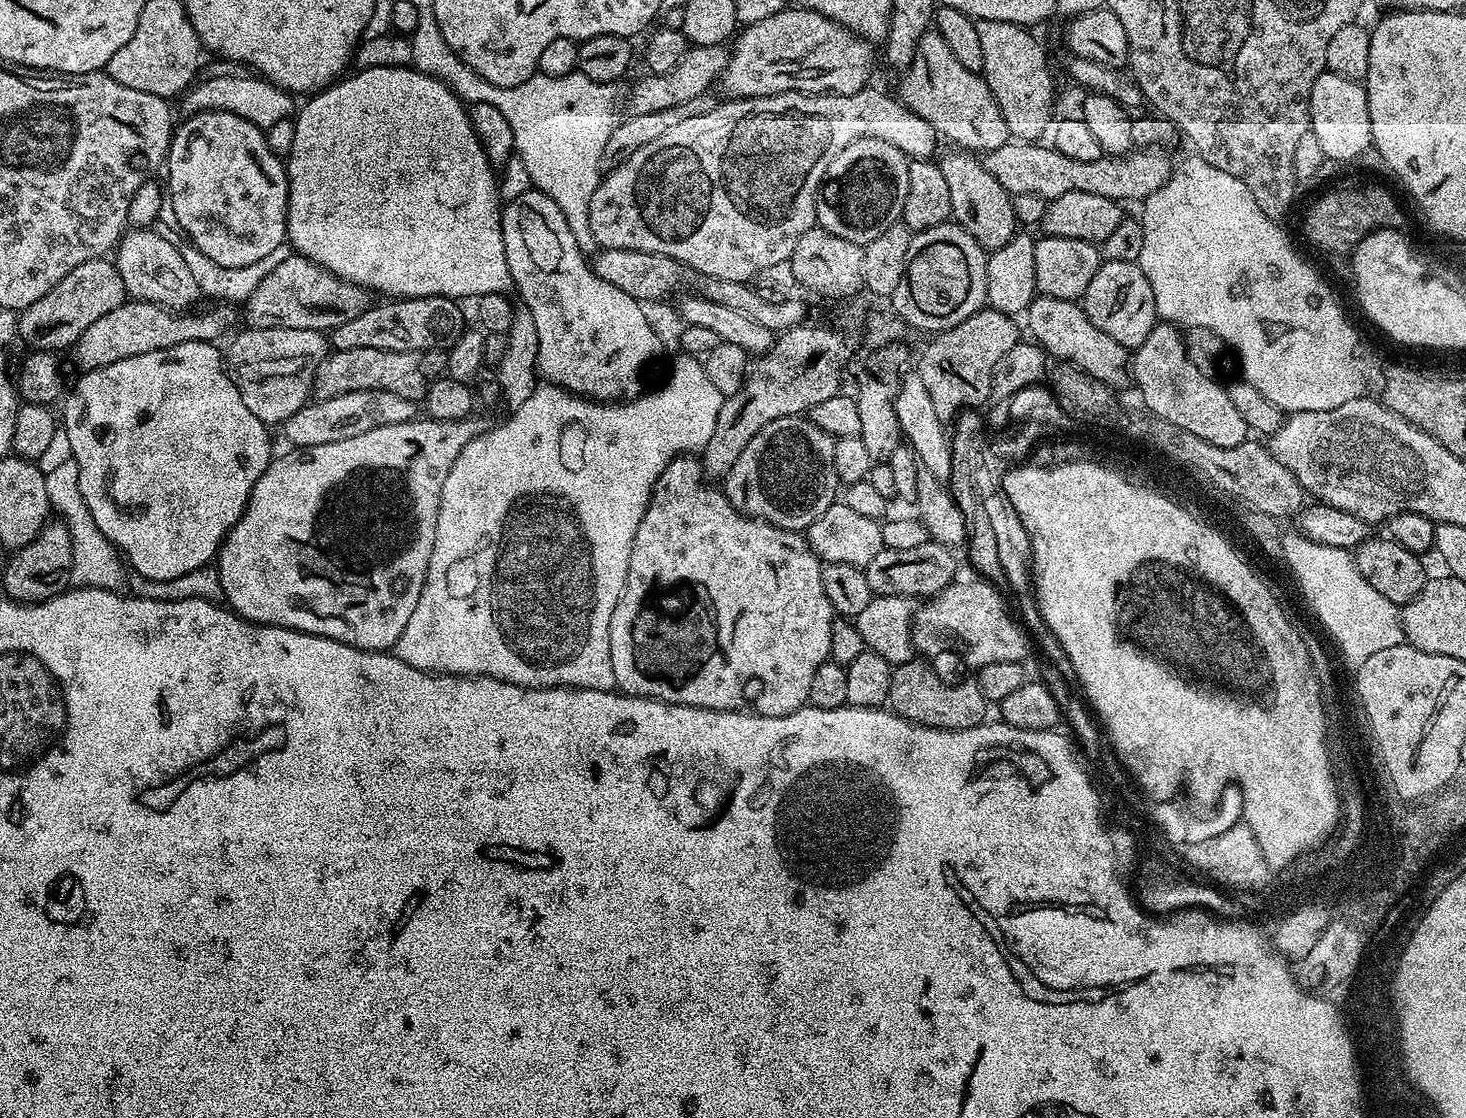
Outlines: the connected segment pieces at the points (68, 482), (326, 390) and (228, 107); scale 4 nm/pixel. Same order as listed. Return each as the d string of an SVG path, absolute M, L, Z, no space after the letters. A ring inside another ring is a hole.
M70 458L65 461L65 463L59 465L53 469L53 471L46 473L46 494L48 498L48 503L51 509L56 513L60 512L62 515L64 523L67 529L70 530L71 538L71 578L69 583L73 587L82 588L100 588L100 589L110 589L112 591L117 591L122 588L122 584L126 582L126 576L124 580L124 562L119 552L119 549L110 543L109 539L102 534L98 526L94 522L94 518L90 515L89 507L86 506L85 499L82 498L81 486L79 486L79 473L78 473L78 462L74 458Z
M332 350L314 369L314 396L317 400L334 398L350 390L390 390L400 392L402 398L423 401L430 381L422 370L422 355L398 350Z
M256 74L251 75L212 76L209 80L204 81L201 79L199 82L193 83L183 93L182 99L179 101L179 103L181 102L180 108L184 111L184 114L204 111L229 111L230 114L236 114L263 130L274 126L274 122L289 119L294 112L294 104L292 108L293 97L283 88L270 83L269 80L265 80Z

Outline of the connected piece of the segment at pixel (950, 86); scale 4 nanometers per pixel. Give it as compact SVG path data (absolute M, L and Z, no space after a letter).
M929 30L924 33L923 38L918 42L916 53L912 59L912 64L907 72L903 73L898 96L903 103L907 104L910 111L918 114L941 137L953 140L955 147L960 150L967 150L973 154L987 154L998 150L998 146L1007 144L1010 133L1002 114L998 110L998 102L990 94L986 86L983 75L979 72L966 70L958 58L954 58L954 53L950 51L950 46L946 46L946 38L942 38L940 33Z

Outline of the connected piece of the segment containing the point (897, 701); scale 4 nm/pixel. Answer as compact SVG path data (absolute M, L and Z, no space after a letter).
M913 658L893 667L888 695L891 711L911 724L924 724L928 728L969 728L989 719L990 702L976 685L975 679L968 678L961 684L947 684L928 664L931 663Z

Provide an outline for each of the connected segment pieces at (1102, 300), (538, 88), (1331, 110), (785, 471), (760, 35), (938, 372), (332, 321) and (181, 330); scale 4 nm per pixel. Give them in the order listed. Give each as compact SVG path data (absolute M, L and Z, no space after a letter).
M1103 261L1100 269L1094 274L1094 278L1090 278L1090 286L1086 286L1082 297L1082 307L1090 318L1090 322L1094 322L1094 326L1098 326L1098 330L1102 330L1102 334L1110 334L1110 338L1114 338L1114 342L1118 342L1129 350L1140 348L1142 342L1146 342L1150 330L1158 323L1154 306L1154 290L1150 290L1150 282L1146 278L1146 274L1142 274L1139 263L1136 262Z
M579 70L565 76L537 74L518 86L494 86L494 82L486 82L482 74L477 72L471 73L470 79L476 85L473 88L459 89L460 99L469 105L489 104L502 113L502 118L506 118L506 123L514 134L512 147L515 155L520 155L520 160L524 163L524 172L532 179L531 187L558 202L562 214L566 214L566 222L570 222L570 230L578 246L585 250L591 249L594 241L588 217L590 198L602 179L606 142L610 142L610 134L614 134L617 124L622 119L622 92L620 96L619 87L616 84L594 82L594 78L586 78L586 74Z
M1325 70L1314 82L1308 101L1312 119L1310 131L1318 138L1322 154L1329 161L1356 160L1367 148L1373 147L1368 89L1361 81Z
M807 415L774 418L774 422L762 426L762 430L758 430L758 434L746 442L746 450L738 454L738 462L734 462L727 476L723 477L722 491L728 496L728 501L744 515L765 520L767 524L791 532L803 533L815 520L826 514L828 507L837 503L841 482L834 470L835 445L833 436L812 423Z
M785 6L778 14L741 27L730 48L728 65L718 79L728 98L750 96L777 96L783 92L811 92L849 96L869 87L872 76L872 48L869 41L857 36L838 22L826 18L809 8Z
M985 306L970 318L966 318L966 322L962 322L953 328L947 328L944 332L933 335L929 339L932 341L925 346L924 353L920 356L918 375L922 378L922 382L930 394L934 410L940 420L945 422L955 421L961 412L976 410L989 403L994 392L992 387L994 366L998 366L998 358L1002 358L1002 354L1006 354L1006 350L1013 348L1021 339L1020 332L1016 329L1016 323L1017 321L1013 317Z
M293 254L286 262L281 262L270 274L263 278L242 304L244 309L244 324L250 328L289 328L290 330L314 330L325 334L332 329L342 326L342 322L350 322L350 318L358 318L367 308L372 307L373 297L368 289L360 288L348 280L341 280L321 264L307 260L304 256Z
M129 299L86 327L85 332L70 348L72 360L80 367L81 373L86 373L95 368L110 366L110 362L122 362L122 358L130 358L134 354L150 354L150 350L169 348L182 342L219 341L219 336L227 330L232 316L227 312L229 310L227 307L214 307L218 308L204 308L201 312L172 311L161 304Z

